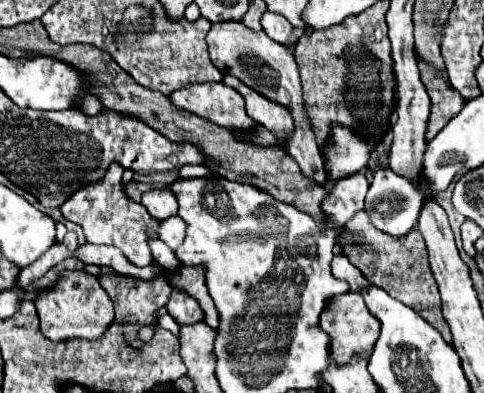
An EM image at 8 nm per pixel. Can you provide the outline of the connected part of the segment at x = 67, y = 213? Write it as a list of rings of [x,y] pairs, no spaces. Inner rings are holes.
[[[113,162],[101,182],[83,186],[59,210],[61,210],[65,220],[75,222],[83,228],[85,240],[89,244],[117,246],[117,248],[123,250],[123,254],[135,266],[151,266],[153,256],[151,256],[151,250],[149,250],[149,244],[147,244],[145,230],[147,228],[159,228],[159,220],[151,218],[143,204],[137,204],[129,196],[125,196],[123,188],[121,188],[121,174],[123,174],[123,168]]]

